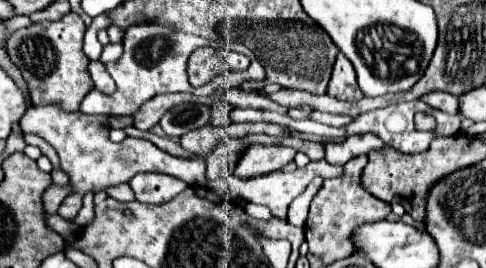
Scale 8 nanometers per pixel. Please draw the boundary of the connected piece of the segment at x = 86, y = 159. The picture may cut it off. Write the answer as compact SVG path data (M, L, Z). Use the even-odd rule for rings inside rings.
M31 107L21 117L19 125L23 133L33 133L45 139L57 151L61 159L61 169L71 177L71 185L75 193L69 195L57 211L65 219L73 219L79 213L83 195L87 191L95 193L111 185L129 183L133 175L145 173L145 171L173 175L189 183L191 187L203 185L203 157L193 157L193 159L175 157L175 155L161 151L151 141L141 138L126 137L121 143L113 143L109 139L107 117L101 117L101 115L85 115L81 111L63 113L59 111L59 107Z

